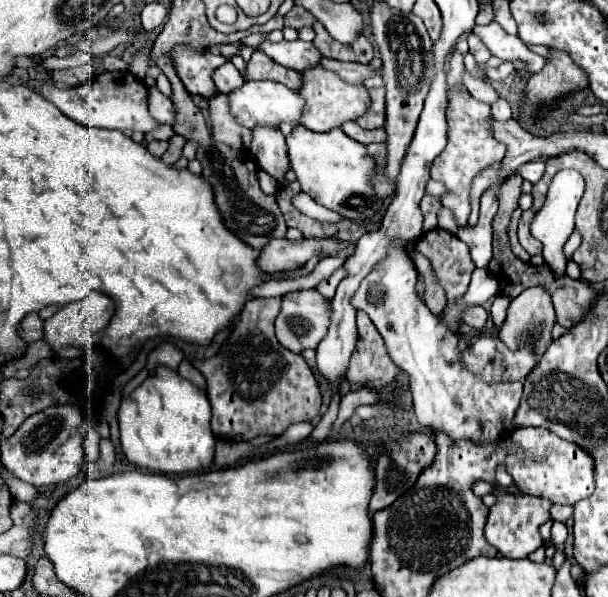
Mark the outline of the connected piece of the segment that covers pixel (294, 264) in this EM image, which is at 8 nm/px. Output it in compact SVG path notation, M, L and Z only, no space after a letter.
M301 238L301 240L273 240L265 250L261 250L259 266L265 272L283 272L305 266L311 258L339 256L347 260L355 252L355 242L345 242L339 238Z

